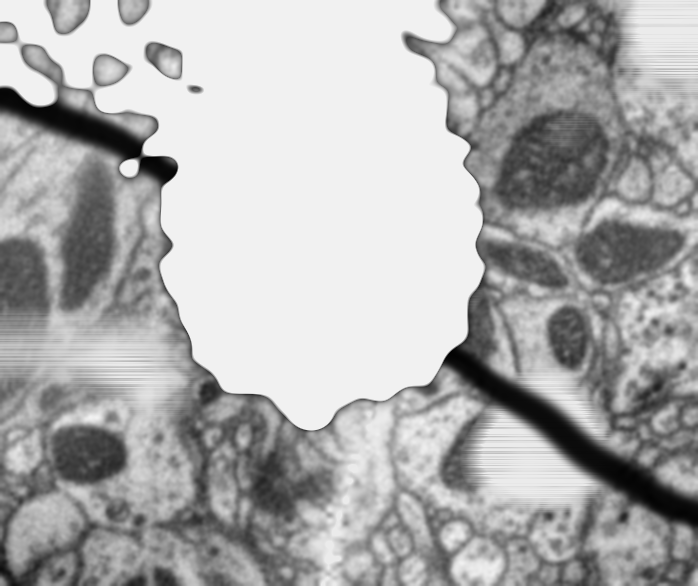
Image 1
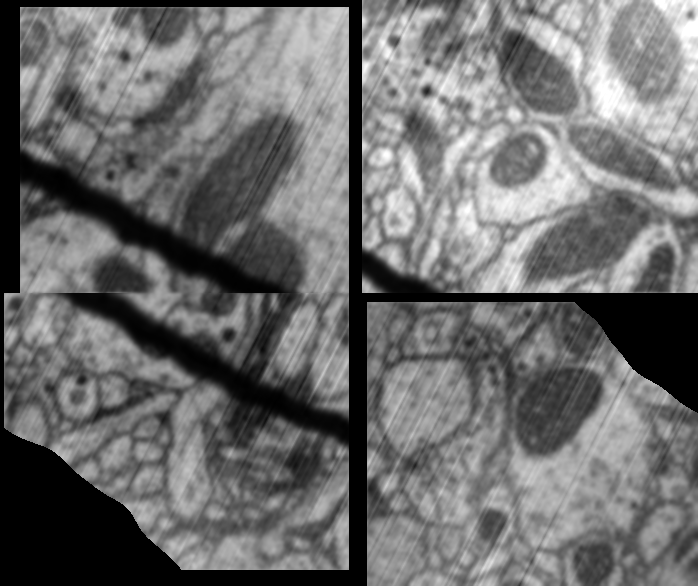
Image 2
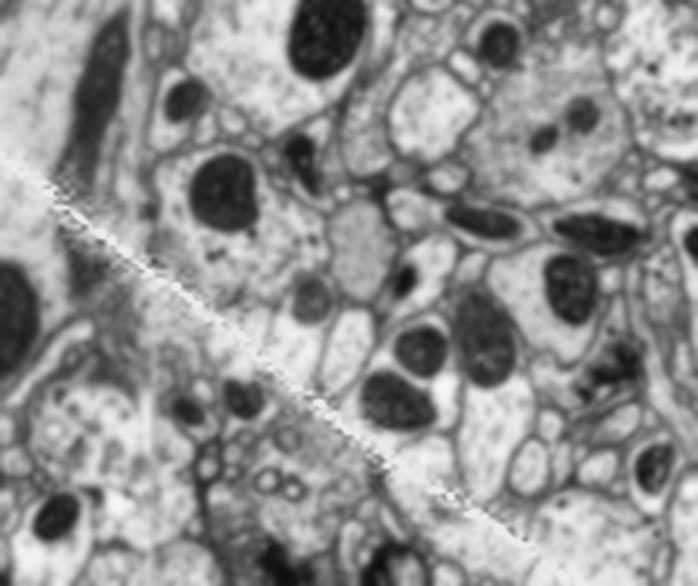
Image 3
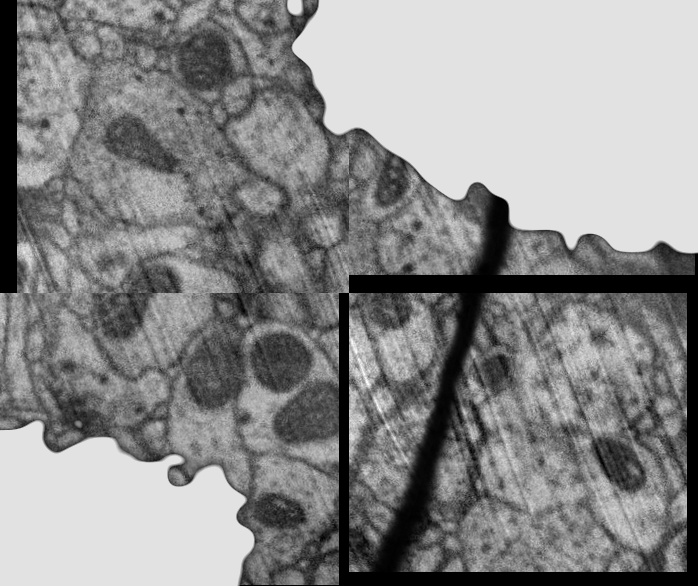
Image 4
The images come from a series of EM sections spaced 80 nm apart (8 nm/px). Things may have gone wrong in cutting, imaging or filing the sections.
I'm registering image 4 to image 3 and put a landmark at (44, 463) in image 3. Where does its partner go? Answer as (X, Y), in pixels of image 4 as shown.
(634, 413)

